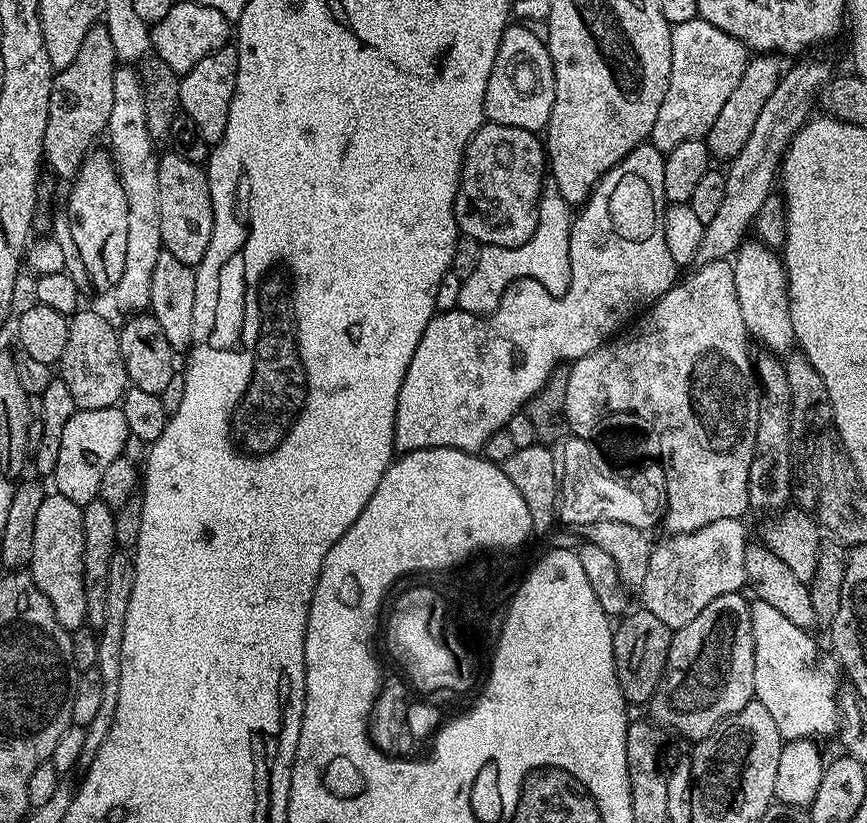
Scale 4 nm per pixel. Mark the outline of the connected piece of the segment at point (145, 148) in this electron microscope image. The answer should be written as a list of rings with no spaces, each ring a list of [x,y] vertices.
[[[117,67],[114,74],[114,106],[110,110],[106,141],[128,207],[126,270],[122,270],[122,278],[118,278],[114,297],[124,314],[140,314],[148,308],[150,302],[150,278],[154,262],[158,262],[162,251],[162,226],[158,222],[158,152],[152,149],[154,138],[146,126],[144,91],[140,88],[139,75],[128,68],[131,67]]]

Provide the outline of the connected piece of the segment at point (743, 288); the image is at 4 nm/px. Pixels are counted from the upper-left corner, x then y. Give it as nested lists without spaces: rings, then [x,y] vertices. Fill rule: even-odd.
[[[756,238],[745,239],[736,249],[731,261],[734,270],[734,290],[738,290],[738,306],[742,309],[742,322],[746,322],[746,330],[753,341],[760,343],[761,349],[777,354],[788,354],[796,344],[794,326],[790,322],[790,302],[788,301],[788,275],[784,269],[781,253],[770,248]]]

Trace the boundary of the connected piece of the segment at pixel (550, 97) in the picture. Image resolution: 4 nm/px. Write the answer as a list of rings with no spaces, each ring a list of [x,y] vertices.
[[[512,22],[504,29],[494,58],[494,70],[490,70],[490,82],[486,82],[484,115],[491,123],[518,126],[540,134],[547,129],[550,110],[554,110],[554,70],[547,43],[528,28],[532,29]]]

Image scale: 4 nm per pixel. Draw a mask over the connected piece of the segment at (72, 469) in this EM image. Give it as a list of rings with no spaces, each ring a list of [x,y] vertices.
[[[123,407],[102,410],[77,410],[62,430],[62,446],[58,449],[58,466],[54,473],[55,491],[81,506],[97,499],[102,474],[114,458],[124,455],[128,427]]]

